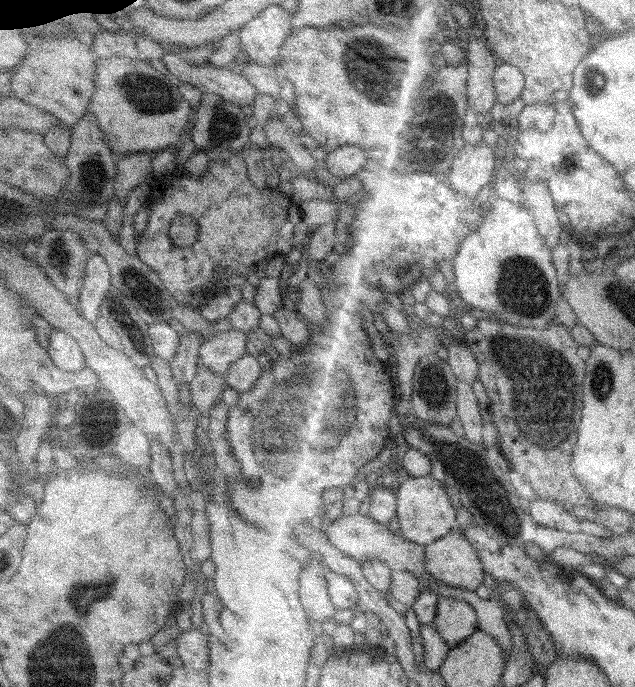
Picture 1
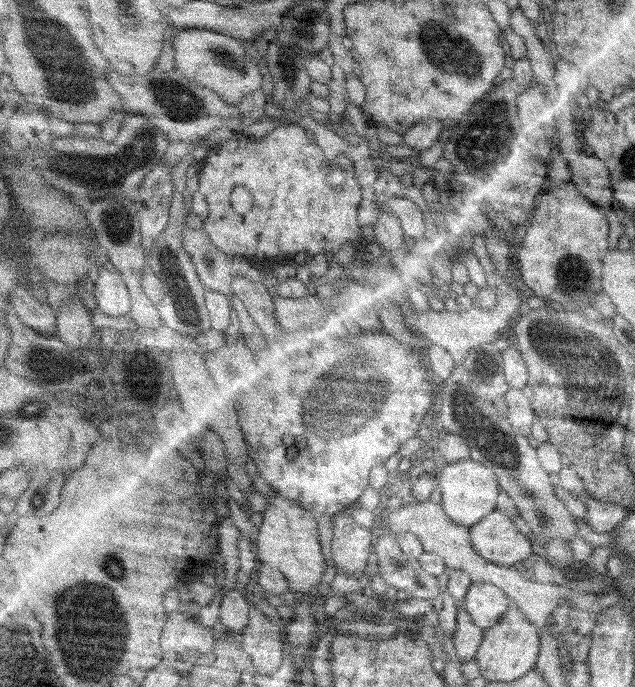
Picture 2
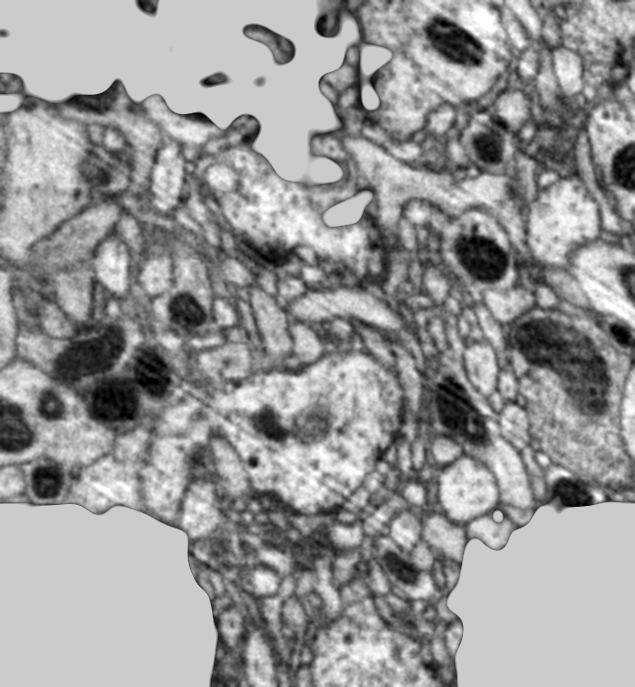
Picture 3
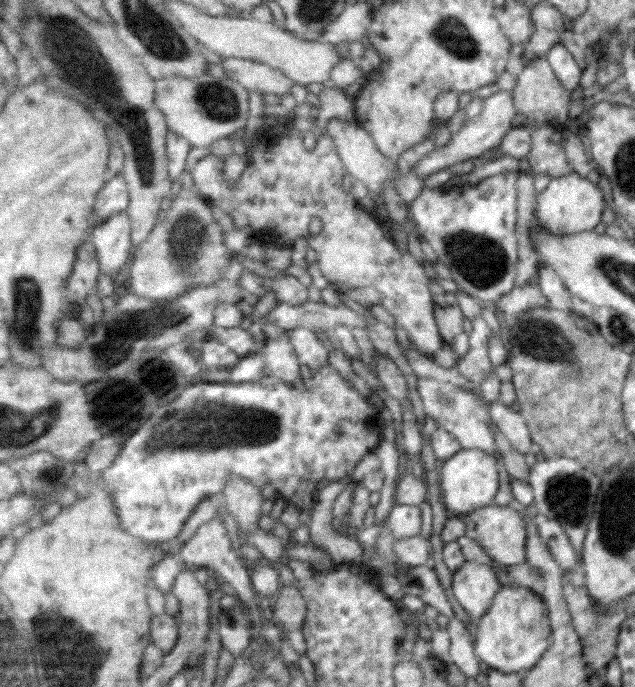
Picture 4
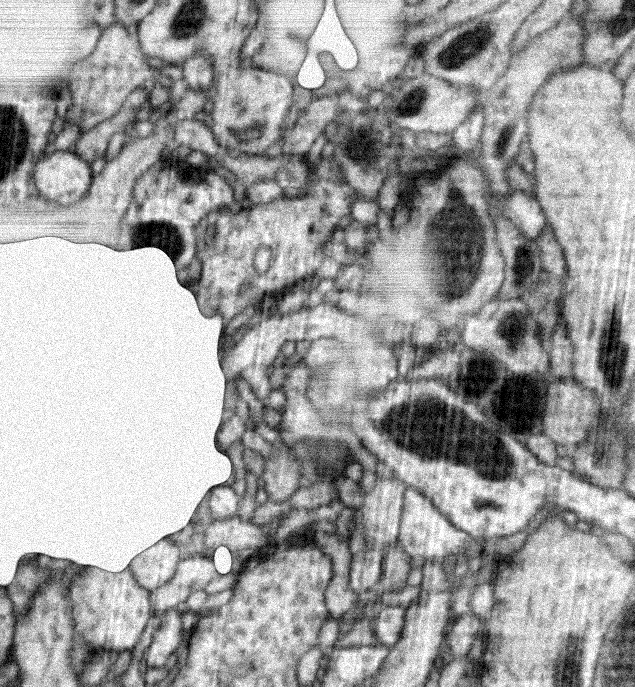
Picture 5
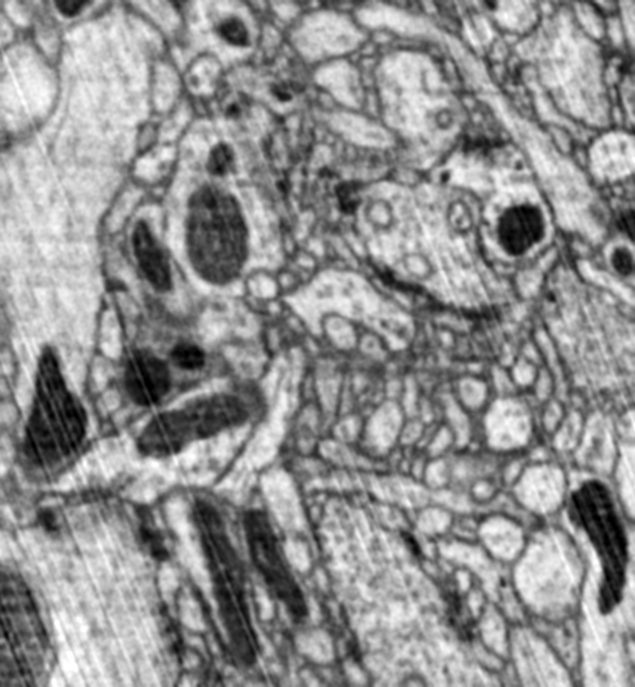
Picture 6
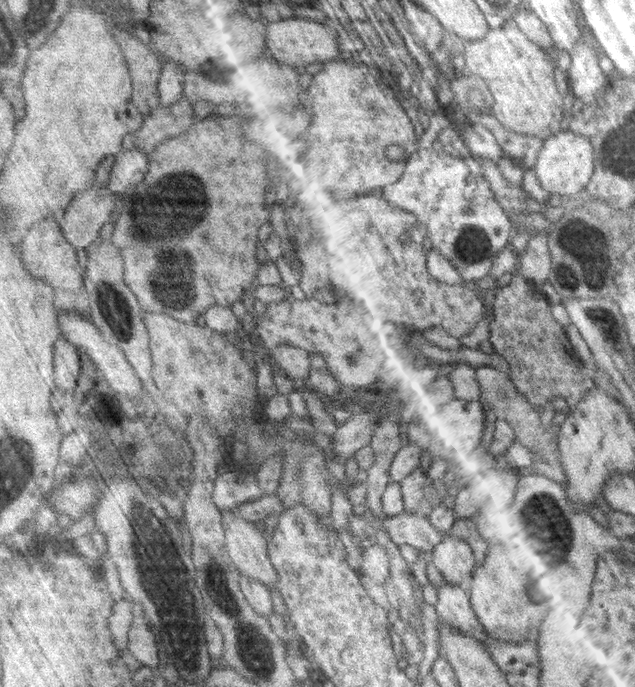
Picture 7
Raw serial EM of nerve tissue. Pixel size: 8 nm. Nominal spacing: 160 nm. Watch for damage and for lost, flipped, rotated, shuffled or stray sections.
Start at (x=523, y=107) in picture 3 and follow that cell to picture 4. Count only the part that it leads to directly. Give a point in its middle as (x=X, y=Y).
(x=485, y=132)

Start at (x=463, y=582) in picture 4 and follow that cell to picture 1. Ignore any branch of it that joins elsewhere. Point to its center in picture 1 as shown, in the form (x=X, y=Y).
(x=457, y=620)

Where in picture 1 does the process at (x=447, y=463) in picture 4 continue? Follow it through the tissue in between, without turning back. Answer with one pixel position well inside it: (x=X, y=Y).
(x=426, y=514)

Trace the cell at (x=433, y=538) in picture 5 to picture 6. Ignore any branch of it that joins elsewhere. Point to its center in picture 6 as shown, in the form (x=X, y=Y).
(x=281, y=387)

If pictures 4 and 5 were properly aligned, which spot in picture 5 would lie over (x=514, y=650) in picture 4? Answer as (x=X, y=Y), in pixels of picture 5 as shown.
(x=112, y=633)

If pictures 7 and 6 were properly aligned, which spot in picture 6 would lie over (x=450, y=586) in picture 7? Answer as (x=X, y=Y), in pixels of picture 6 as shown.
(x=495, y=552)

